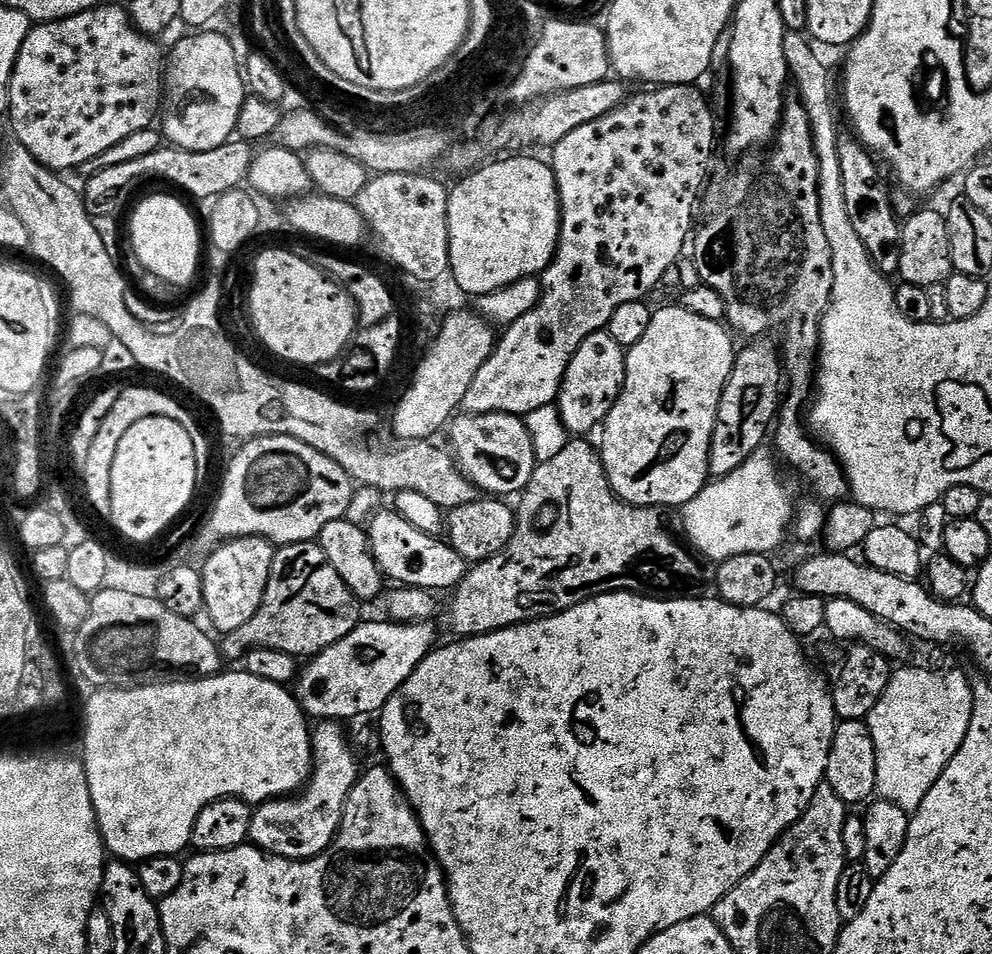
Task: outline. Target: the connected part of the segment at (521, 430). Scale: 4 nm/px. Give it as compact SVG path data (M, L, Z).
M491 412L481 416L460 414L451 421L451 428L450 452L457 468L469 483L492 498L515 497L523 493L537 462L528 425L519 415L511 416L505 412Z

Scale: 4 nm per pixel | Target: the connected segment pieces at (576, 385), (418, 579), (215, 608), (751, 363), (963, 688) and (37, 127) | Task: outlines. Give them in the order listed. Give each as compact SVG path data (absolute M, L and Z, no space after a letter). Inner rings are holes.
M607 330L590 334L574 354L560 387L558 407L565 428L572 434L588 434L601 427L619 401L626 379L626 350Z
M394 510L378 513L366 524L366 531L376 565L389 581L396 580L392 582L406 588L423 590L425 593L444 592L447 588L452 590L457 587L458 575L452 569L454 556L443 539L435 540L428 532L414 530L410 522L406 522Z
M258 537L227 540L207 553L205 560L208 561L205 562L204 568L199 569L204 612L220 634L242 630L242 626L246 626L246 622L250 622L250 618L258 614L258 606L262 606L262 598L266 594L266 586L272 573L273 559L273 546Z
M764 338L757 339L749 348L735 353L732 373L718 402L716 425L712 435L712 449L708 470L713 477L728 476L742 462L761 451L764 435L769 435L782 403L782 362L778 352Z
M924 668L893 671L882 698L878 698L866 721L876 751L876 792L879 799L888 800L909 814L922 806L922 798L930 794L930 786L934 786L934 782L942 778L942 770L946 770L946 766L950 766L950 758L958 754L966 738L966 730L970 730L971 717L972 685L969 677L964 677L960 672L948 672L945 676L939 676Z
M105 2L102 6L86 10L77 16L68 16L64 20L49 20L37 23L28 31L26 42L22 42L22 50L18 54L18 62L12 71L10 86L8 87L8 110L7 119L12 119L12 132L20 139L19 147L23 151L29 152L39 164L45 168L52 169L57 174L68 174L71 170L78 170L90 158L98 158L98 154L106 154L110 146L118 146L130 134L138 134L138 130L146 130L157 123L158 113L162 108L162 93L164 91L164 74L166 71L166 60L160 56L160 48L156 45L157 41L151 36L145 36L143 32L137 30L132 23L129 13L124 12L118 5L112 2Z

